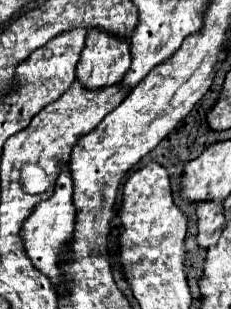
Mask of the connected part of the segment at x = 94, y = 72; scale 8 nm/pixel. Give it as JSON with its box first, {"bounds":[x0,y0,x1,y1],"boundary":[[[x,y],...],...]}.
{"bounds":[77,28,129,90],"boundary":[[[91,28],[77,66],[77,80],[93,90],[113,86],[123,80],[129,70],[129,62],[129,40]]]}

